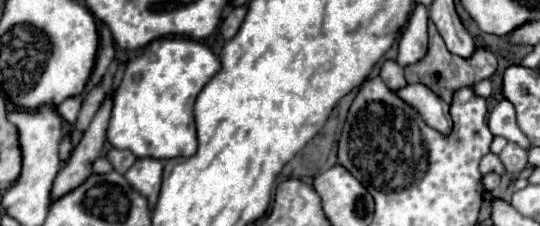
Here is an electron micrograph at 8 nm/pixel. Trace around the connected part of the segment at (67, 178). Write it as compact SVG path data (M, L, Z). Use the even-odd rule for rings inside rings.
M114 94L102 102L100 110L96 112L94 120L90 122L88 130L84 132L80 144L72 150L70 160L58 172L58 176L54 180L54 188L52 188L52 200L68 194L70 190L80 186L92 174L92 162L100 156L104 140L106 140L108 120L110 120L110 112L112 112L112 100L114 100Z

